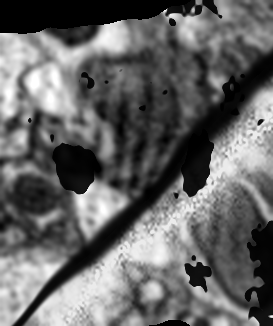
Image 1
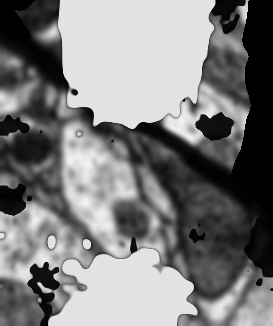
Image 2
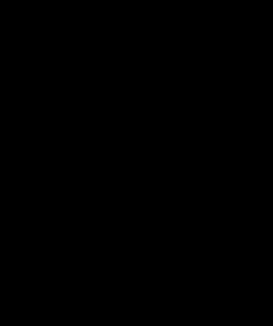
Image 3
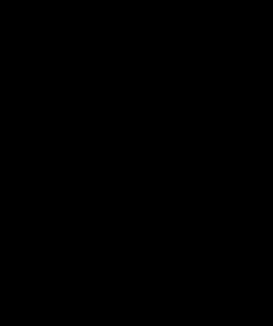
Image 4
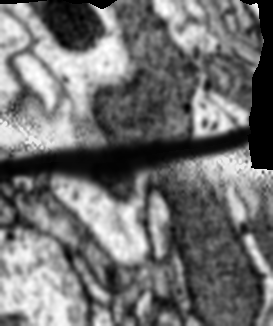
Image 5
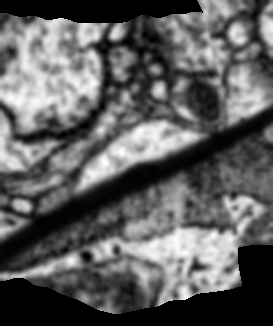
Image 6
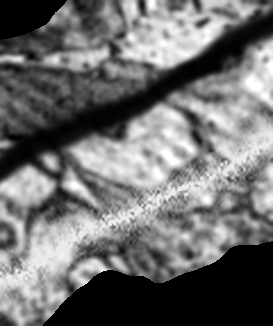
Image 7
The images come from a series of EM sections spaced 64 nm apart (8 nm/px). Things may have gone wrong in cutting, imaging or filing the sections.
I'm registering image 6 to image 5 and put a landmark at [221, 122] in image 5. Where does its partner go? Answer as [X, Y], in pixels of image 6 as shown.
[226, 255]

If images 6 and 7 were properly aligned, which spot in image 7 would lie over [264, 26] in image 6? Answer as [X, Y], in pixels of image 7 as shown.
[259, 205]

